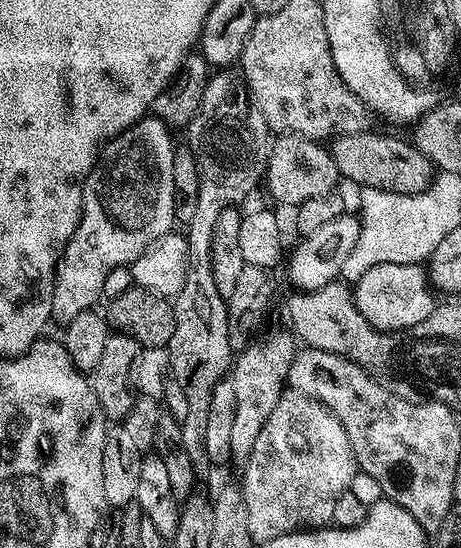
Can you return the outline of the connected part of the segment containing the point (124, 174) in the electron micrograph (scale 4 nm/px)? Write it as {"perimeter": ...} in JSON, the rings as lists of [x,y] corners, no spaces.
{"perimeter":[[[147,115],[124,130],[119,137],[113,137],[103,145],[98,160],[82,184],[82,214],[78,226],[68,239],[58,258],[58,268],[54,270],[50,315],[55,322],[59,321],[59,326],[65,327],[85,309],[97,306],[97,301],[102,297],[104,279],[108,279],[108,271],[121,265],[129,267],[149,247],[151,241],[175,228],[172,163],[176,145],[170,142],[170,133],[171,130],[160,118]]]}

